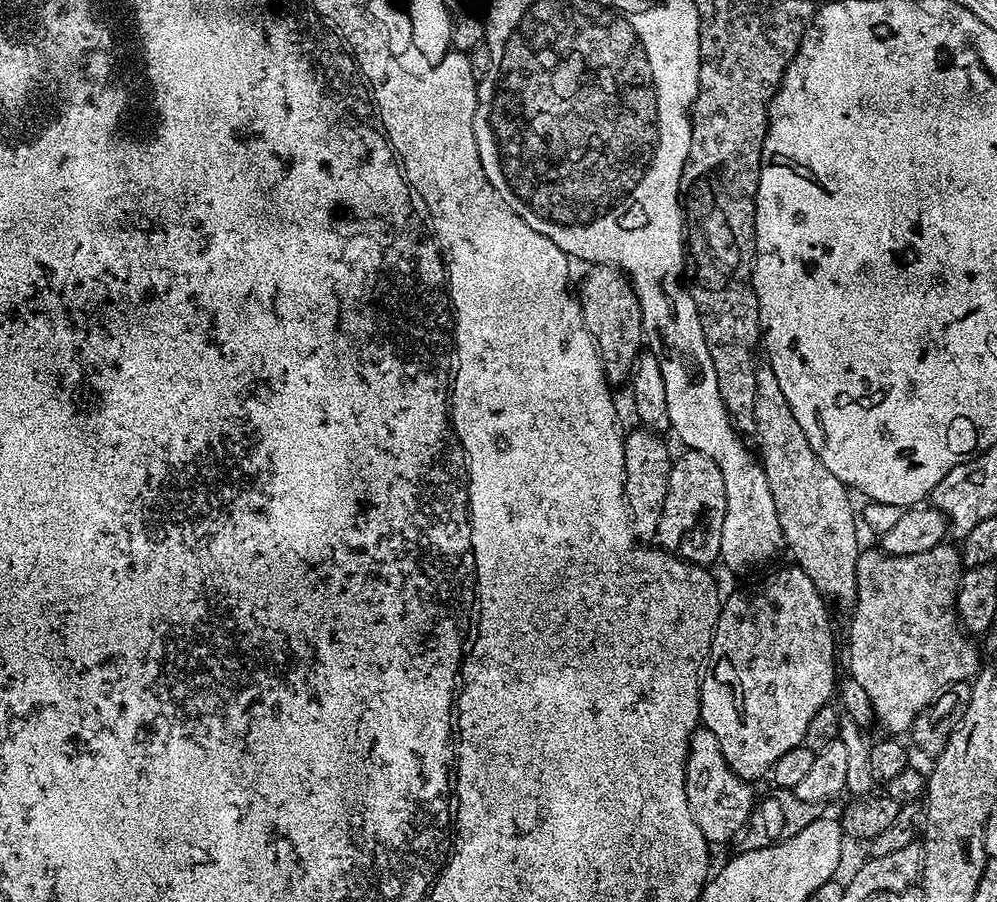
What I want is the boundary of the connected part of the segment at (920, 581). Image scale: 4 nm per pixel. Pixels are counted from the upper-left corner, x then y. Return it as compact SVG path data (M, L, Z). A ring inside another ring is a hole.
M945 542L939 544L937 548L926 550L922 554L910 554L909 556L890 556L883 550L875 550L876 552L864 550L860 552L857 558L856 602L850 612L852 625L848 628L848 668L852 671L849 672L851 679L860 683L866 689L866 694L870 694L875 723L877 725L881 724L888 731L885 733L907 733L911 729L916 715L927 708L944 689L952 687L953 684L963 684L971 681L980 668L980 656L977 649L975 652L971 648L973 637L962 627L956 614L956 592L960 589L962 561L959 551L955 547L951 548L950 544Z

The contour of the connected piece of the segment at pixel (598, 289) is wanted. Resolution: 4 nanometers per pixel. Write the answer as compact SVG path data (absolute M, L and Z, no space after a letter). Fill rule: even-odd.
M597 264L587 270L589 272L585 274L584 281L580 284L580 292L578 291L582 318L586 330L596 341L596 351L600 354L604 377L609 385L617 386L616 384L623 380L625 383L631 377L636 358L642 351L642 310L627 275L617 274L607 264Z

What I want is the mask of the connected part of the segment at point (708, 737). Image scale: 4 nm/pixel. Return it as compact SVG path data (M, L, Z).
M696 727L688 743L688 761L684 764L684 789L686 802L690 802L690 814L694 814L694 822L698 822L698 830L702 830L709 845L724 844L727 840L735 841L743 832L752 813L752 805L758 799L757 793L752 793L752 788L749 781L730 770L718 746L718 738L714 738L708 728Z

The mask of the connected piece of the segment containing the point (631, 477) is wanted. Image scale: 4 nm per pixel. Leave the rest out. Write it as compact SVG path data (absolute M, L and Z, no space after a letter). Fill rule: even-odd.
M636 426L624 437L624 497L632 519L632 533L640 542L648 542L655 537L658 522L662 522L662 506L666 506L672 460L664 439L661 433L643 426Z

